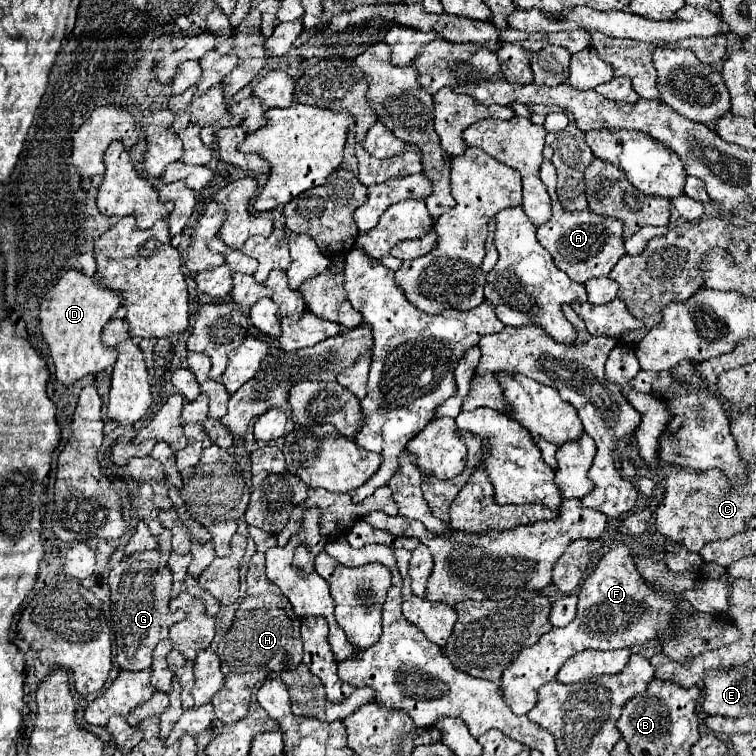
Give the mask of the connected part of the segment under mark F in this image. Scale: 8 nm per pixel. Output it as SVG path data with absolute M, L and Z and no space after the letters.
M615 540L601 556L597 566L585 578L579 590L579 610L571 624L563 628L551 628L531 648L525 648L519 658L509 664L501 676L501 688L507 706L515 714L527 714L537 700L541 684L555 680L557 670L575 652L593 650L617 650L645 644L651 638L659 638L669 630L669 624L679 610L679 604L665 594L657 594L645 580L633 570L631 546L625 540Z

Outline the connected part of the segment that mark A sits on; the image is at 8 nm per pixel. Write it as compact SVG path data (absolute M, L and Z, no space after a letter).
M543 162L541 164L541 180L549 190L551 196L551 204L553 204L553 216L549 218L549 222L545 222L543 226L537 228L537 240L541 242L541 246L553 256L555 264L569 274L569 278L573 282L585 284L589 278L599 278L599 276L607 276L613 266L625 256L625 248L623 248L623 226L621 222L617 222L615 218L605 218L605 216L597 216L589 210L585 212L565 212L557 200L557 174L555 168L551 166L551 162Z

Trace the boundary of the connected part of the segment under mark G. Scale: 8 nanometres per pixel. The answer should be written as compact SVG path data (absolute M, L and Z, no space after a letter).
M159 548L125 556L109 574L113 632L117 642L117 664L121 670L145 670L159 640L169 636L169 628L185 618L183 610L171 612L171 570L161 562Z

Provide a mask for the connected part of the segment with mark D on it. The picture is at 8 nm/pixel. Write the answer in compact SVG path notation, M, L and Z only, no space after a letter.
M69 270L45 294L39 312L41 334L49 344L55 362L55 376L59 382L69 386L87 374L107 370L115 364L117 350L101 342L101 330L119 306L119 292L103 286L97 276L85 276L81 270Z

